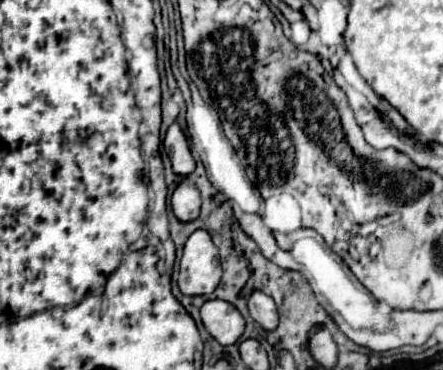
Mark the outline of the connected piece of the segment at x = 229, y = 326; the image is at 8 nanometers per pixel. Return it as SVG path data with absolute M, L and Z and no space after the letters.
M207 301L201 307L201 321L209 335L217 339L221 345L233 345L245 329L245 321L241 313L227 301Z

